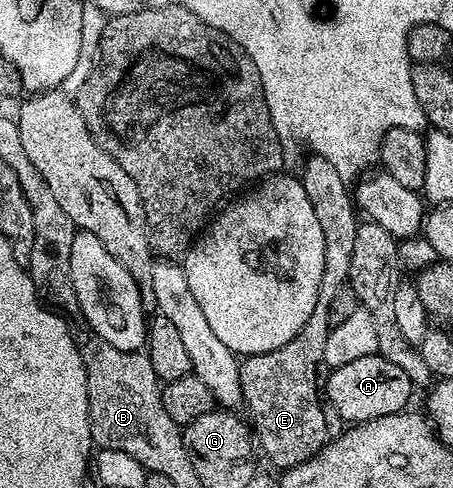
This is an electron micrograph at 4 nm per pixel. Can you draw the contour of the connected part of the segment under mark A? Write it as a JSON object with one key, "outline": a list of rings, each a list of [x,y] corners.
{"outline":[[[379,352],[370,356],[362,356],[358,360],[350,360],[350,364],[331,367],[327,371],[326,381],[322,386],[326,402],[344,424],[369,422],[378,420],[378,416],[390,416],[409,409],[408,401],[412,398],[414,387],[410,376],[398,368],[398,364],[390,364]]]}

